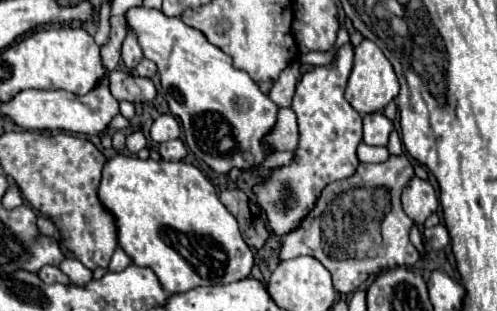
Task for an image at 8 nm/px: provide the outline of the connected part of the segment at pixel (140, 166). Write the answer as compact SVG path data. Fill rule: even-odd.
M114 155L102 173L98 189L100 201L116 217L118 243L140 267L150 267L168 295L190 291L198 285L220 285L246 279L254 265L254 255L244 243L234 215L220 203L214 185L184 161L142 161L134 155Z

